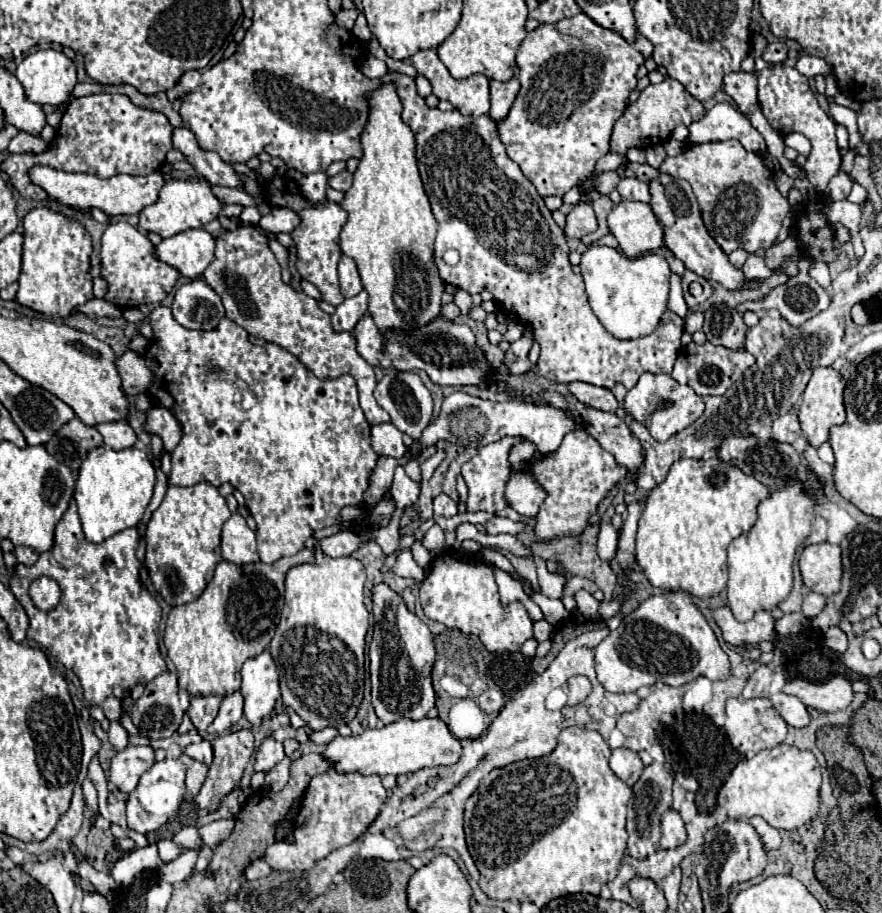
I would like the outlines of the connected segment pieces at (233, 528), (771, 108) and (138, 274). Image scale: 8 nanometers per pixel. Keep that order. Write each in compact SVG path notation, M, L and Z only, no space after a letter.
M234 513L222 527L222 559L246 565L258 561L258 549L256 549L256 535L246 525L246 519L238 513Z
M772 65L762 71L756 71L756 79L758 79L758 103L772 129L776 129L782 135L798 131L810 139L812 153L810 159L804 163L806 179L814 185L818 193L824 193L828 181L840 171L840 163L842 163L834 135L836 123L818 105L818 99L810 89L808 77L800 75L794 67Z
M114 221L106 227L102 235L100 257L102 257L102 277L108 283L104 299L120 309L160 303L174 289L176 279L180 275L174 267L160 263L152 255L152 243L148 241L148 237L126 221Z

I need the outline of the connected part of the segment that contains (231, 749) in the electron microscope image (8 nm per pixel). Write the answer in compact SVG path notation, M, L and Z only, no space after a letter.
M248 729L232 731L228 735L216 737L212 741L212 749L214 749L214 761L210 765L208 777L206 777L198 797L196 797L196 805L200 807L200 811L206 811L206 813L218 811L220 805L222 805L222 799L240 785L240 777L242 777L242 773L244 773L244 769L246 769L246 765L250 761L250 755L254 751L254 735Z

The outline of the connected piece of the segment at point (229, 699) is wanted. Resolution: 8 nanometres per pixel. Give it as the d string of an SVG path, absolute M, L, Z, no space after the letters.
M234 691L232 695L226 695L222 699L220 705L220 713L214 719L214 723L208 727L208 733L222 733L226 729L230 729L240 717L242 717L242 709L244 709L244 697L240 691Z

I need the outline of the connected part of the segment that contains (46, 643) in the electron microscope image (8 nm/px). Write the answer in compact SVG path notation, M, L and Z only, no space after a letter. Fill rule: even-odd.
M72 499L68 511L56 525L52 549L40 553L34 565L16 563L10 569L10 591L30 619L28 637L76 673L84 699L90 705L102 705L110 695L124 699L136 685L146 685L166 671L166 661L158 647L162 609L140 583L142 563L136 557L138 539L138 529L130 527L98 545L86 541L76 513L76 501ZM40 575L56 579L62 589L58 605L50 611L40 611L28 593L30 583Z

